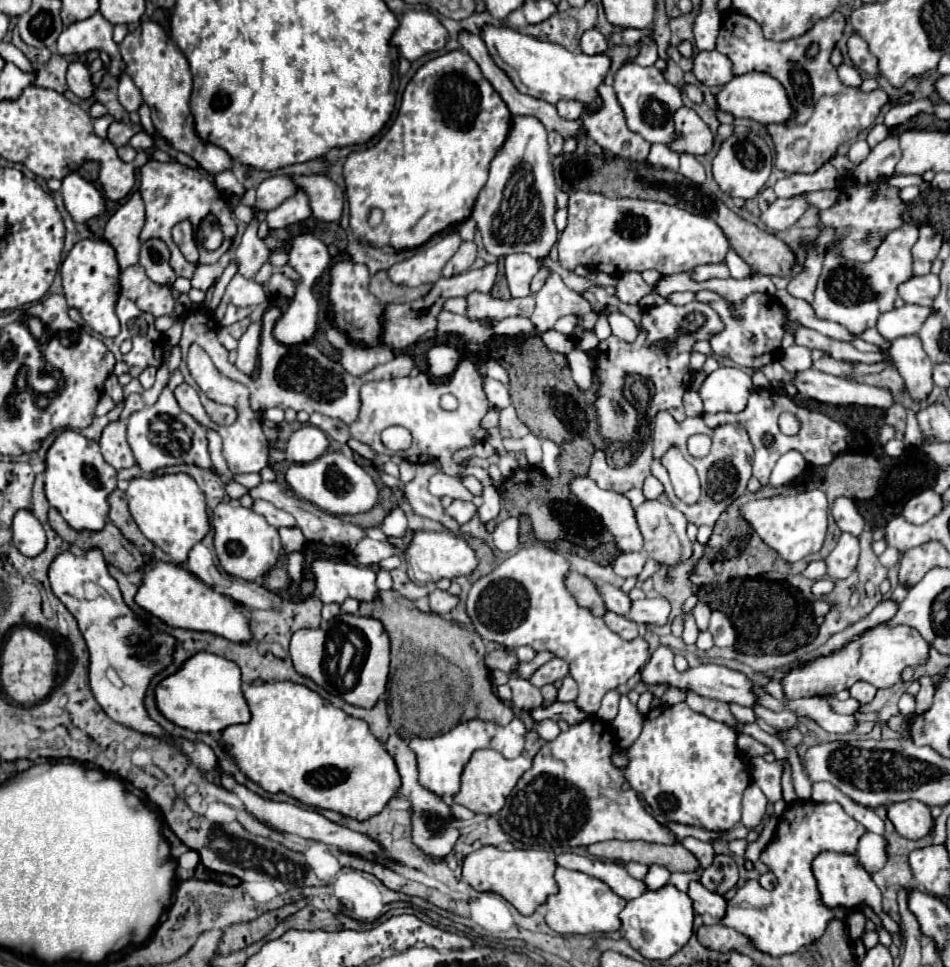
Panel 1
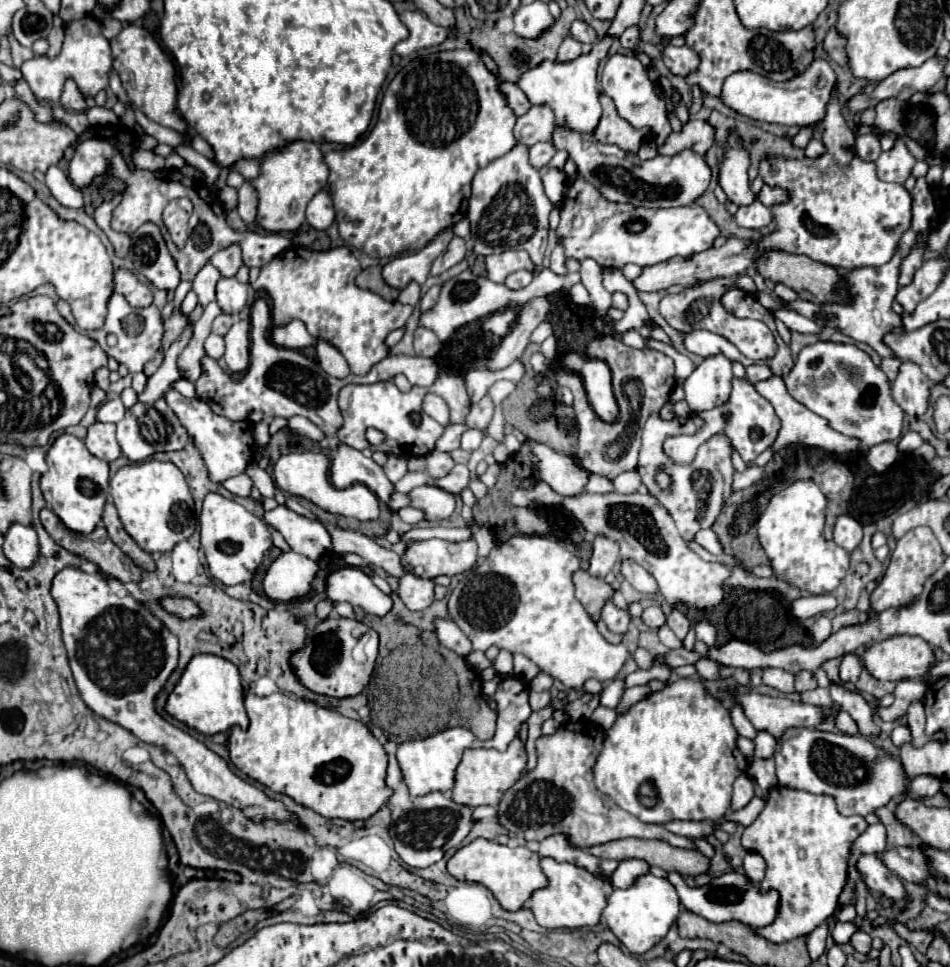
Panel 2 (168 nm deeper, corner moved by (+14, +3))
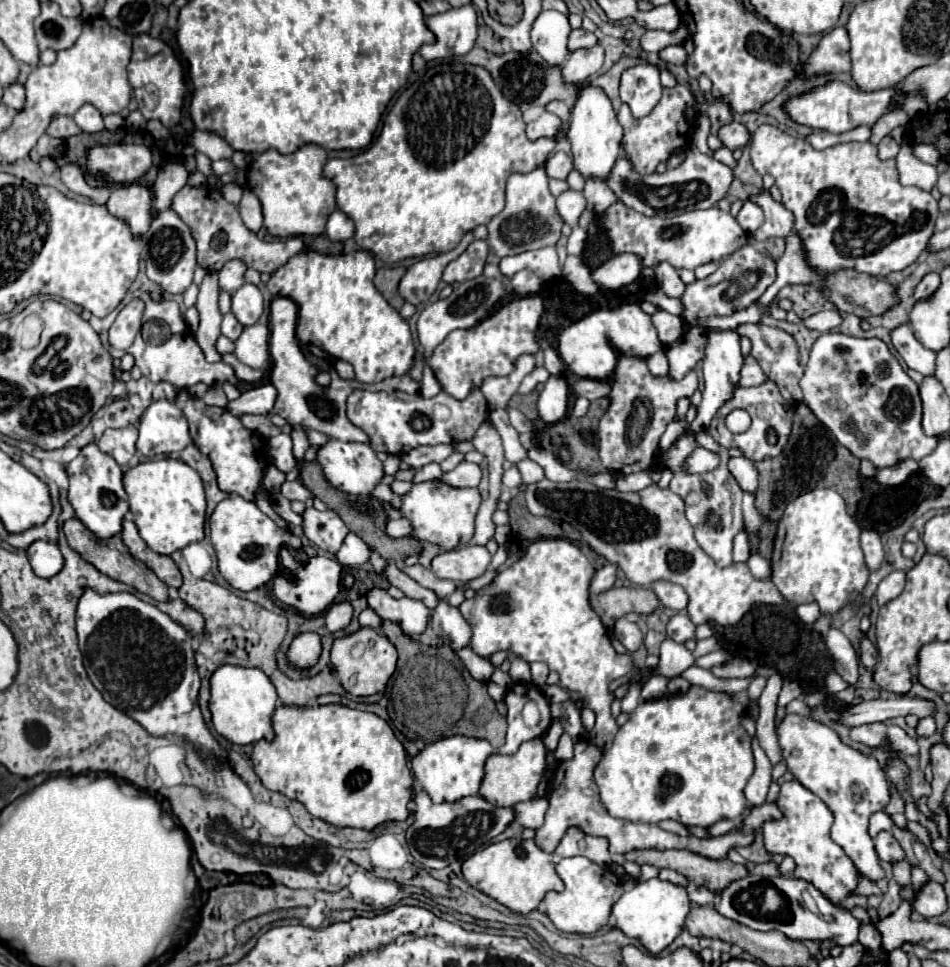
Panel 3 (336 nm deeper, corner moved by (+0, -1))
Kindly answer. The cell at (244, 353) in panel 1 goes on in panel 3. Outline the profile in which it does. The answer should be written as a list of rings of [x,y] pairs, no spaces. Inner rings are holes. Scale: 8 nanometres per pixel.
[[[253,324],[253,326],[247,326],[243,330],[243,334],[235,340],[235,356],[255,368],[255,370],[265,370],[269,368],[269,348],[267,348],[267,342],[269,342],[269,328],[263,326],[263,324]]]

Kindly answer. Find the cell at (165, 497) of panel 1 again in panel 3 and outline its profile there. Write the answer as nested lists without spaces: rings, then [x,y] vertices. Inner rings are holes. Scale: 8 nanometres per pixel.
[[[173,458],[143,462],[123,476],[123,484],[129,494],[133,522],[151,550],[169,556],[191,542],[203,540],[207,520],[204,484],[191,466]]]

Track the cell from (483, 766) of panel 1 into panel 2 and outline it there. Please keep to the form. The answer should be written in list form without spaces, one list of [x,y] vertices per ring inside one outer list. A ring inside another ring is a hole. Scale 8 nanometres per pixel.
[[[515,738],[505,752],[499,750],[485,750],[485,748],[475,748],[475,750],[465,750],[461,764],[455,774],[455,788],[453,788],[453,800],[457,804],[469,804],[471,808],[475,806],[497,806],[503,794],[521,778],[523,770],[527,764],[527,754],[525,754],[525,744]]]

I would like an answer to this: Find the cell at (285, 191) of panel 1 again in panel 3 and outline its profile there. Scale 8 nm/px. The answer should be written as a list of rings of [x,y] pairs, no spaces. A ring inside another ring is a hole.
[[[245,188],[245,192],[243,192],[239,212],[241,212],[241,218],[243,218],[245,226],[251,232],[259,232],[259,228],[263,226],[263,208],[259,204],[259,198],[249,188]]]

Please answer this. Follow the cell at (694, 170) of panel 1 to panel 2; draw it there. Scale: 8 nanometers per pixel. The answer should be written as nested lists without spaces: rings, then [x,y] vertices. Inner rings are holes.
[[[625,54],[611,56],[603,68],[601,86],[603,86],[603,92],[615,102],[621,118],[629,120],[629,124],[633,124],[635,128],[649,128],[655,144],[665,142],[665,136],[671,134],[671,124],[665,114],[665,100],[657,96],[655,84],[649,80],[647,68],[637,58],[625,56]]]

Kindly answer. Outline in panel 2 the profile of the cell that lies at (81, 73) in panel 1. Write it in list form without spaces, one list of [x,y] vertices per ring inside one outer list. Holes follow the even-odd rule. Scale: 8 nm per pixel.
[[[67,80],[63,96],[61,96],[61,106],[69,112],[87,112],[87,104],[85,98],[81,96],[81,92],[77,90],[77,86],[73,84],[73,80]]]

